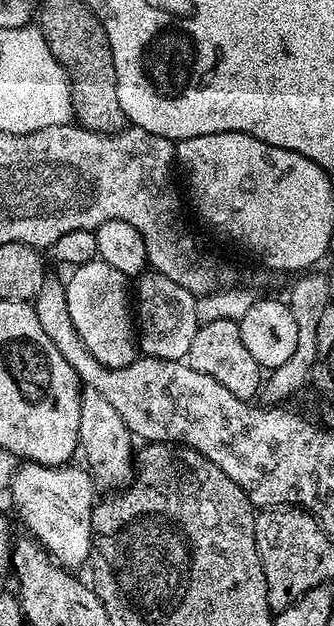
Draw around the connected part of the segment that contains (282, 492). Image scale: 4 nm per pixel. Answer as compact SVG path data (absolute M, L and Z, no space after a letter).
M47 281L42 286L36 310L40 329L44 329L52 345L60 349L60 357L72 365L85 386L96 389L96 393L112 404L112 409L116 409L126 422L131 436L138 438L139 435L146 443L169 444L173 441L200 452L244 489L255 509L293 506L294 495L290 495L290 487L302 491L302 483L290 479L290 475L302 475L302 467L282 467L282 439L294 435L294 443L286 443L286 447L294 447L294 455L298 455L298 435L302 435L305 416L286 411L284 407L250 407L254 405L228 393L220 381L192 369L185 361L139 357L126 367L100 365L100 361L88 353L68 317L66 288L61 282Z

